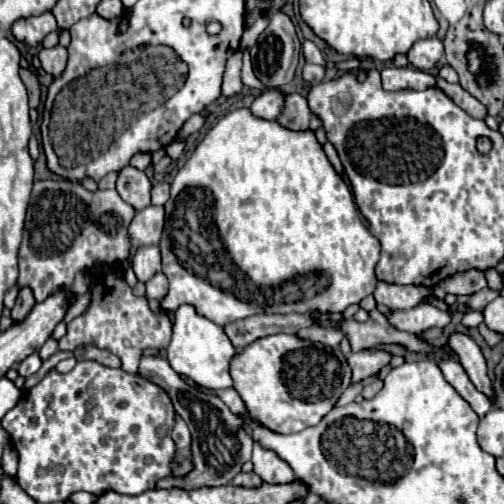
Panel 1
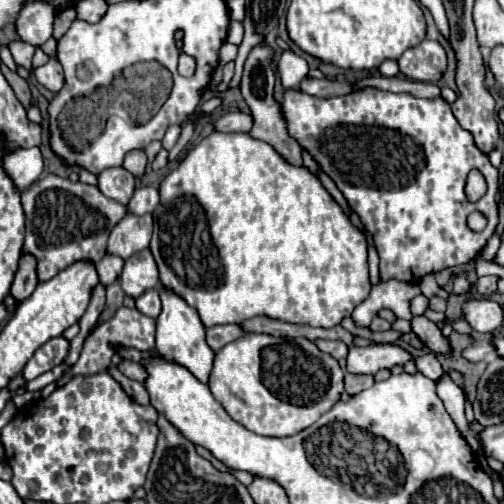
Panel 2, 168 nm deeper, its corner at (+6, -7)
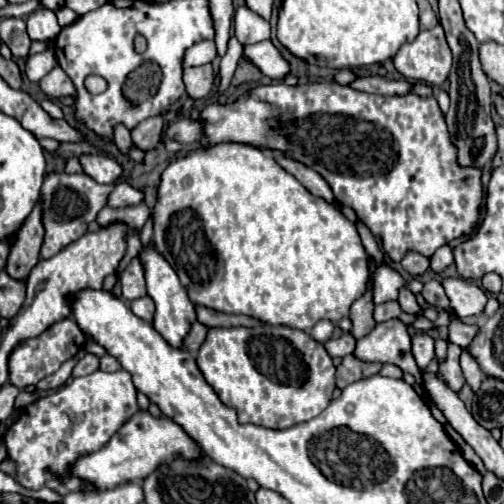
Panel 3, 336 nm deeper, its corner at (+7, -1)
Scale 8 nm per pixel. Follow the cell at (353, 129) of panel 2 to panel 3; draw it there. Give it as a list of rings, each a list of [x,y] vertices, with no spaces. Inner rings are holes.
[[[336,82],[298,86],[272,84],[250,90],[234,104],[208,106],[200,120],[206,122],[202,146],[242,142],[262,150],[276,148],[316,170],[330,184],[334,196],[350,206],[370,232],[382,240],[382,248],[390,262],[398,264],[410,250],[430,258],[440,246],[470,236],[480,224],[484,202],[482,170],[476,170],[476,166],[460,166],[460,162],[456,162],[456,146],[452,146],[436,98],[420,98],[416,94],[366,94]]]

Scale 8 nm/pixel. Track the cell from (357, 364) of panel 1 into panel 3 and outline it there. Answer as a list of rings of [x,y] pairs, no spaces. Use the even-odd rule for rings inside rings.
[[[398,318],[376,324],[368,336],[364,336],[356,342],[354,356],[360,358],[362,362],[396,364],[400,370],[410,372],[418,382],[420,368],[416,366],[416,360],[412,358],[410,334]]]

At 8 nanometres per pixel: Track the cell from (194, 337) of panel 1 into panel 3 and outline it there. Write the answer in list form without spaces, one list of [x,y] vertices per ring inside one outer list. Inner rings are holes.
[[[150,246],[146,250],[140,252],[144,270],[146,270],[146,284],[148,284],[148,296],[154,300],[156,304],[156,312],[154,312],[154,320],[152,326],[154,330],[174,348],[182,348],[184,346],[184,338],[188,336],[190,326],[196,322],[196,306],[190,302],[186,290],[182,288],[176,272],[168,266],[168,262]]]

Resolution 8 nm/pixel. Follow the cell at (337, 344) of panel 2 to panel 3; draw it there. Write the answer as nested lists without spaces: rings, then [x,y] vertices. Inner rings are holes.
[[[344,334],[340,338],[330,338],[328,342],[324,342],[326,352],[334,358],[334,356],[346,356],[352,354],[356,348],[356,338],[352,334]]]

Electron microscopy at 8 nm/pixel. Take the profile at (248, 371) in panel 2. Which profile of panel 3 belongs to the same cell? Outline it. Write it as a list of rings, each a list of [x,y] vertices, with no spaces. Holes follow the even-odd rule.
[[[264,324],[256,328],[212,328],[208,330],[206,342],[202,344],[196,362],[220,400],[238,412],[238,420],[242,424],[250,422],[274,430],[296,426],[318,416],[330,404],[336,390],[336,366],[332,364],[326,348],[308,332],[290,326]]]

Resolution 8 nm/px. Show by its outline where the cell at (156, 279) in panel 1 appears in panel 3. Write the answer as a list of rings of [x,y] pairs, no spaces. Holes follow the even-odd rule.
[[[150,296],[136,298],[136,300],[130,302],[130,310],[132,310],[138,318],[142,318],[142,320],[146,320],[146,322],[152,322],[152,316],[154,316],[154,302],[152,302]]]

